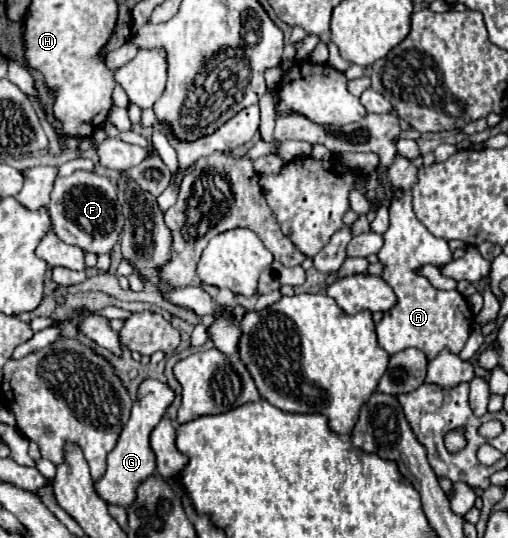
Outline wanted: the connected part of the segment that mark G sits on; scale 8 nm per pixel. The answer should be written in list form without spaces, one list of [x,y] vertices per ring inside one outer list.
[[[146,378],[140,388],[138,388],[138,398],[132,406],[132,414],[128,424],[124,426],[116,448],[108,454],[108,470],[106,474],[94,484],[98,496],[102,500],[106,500],[108,504],[120,504],[120,506],[128,506],[134,502],[136,498],[136,488],[156,470],[156,460],[154,460],[154,452],[150,448],[150,432],[152,428],[156,428],[156,424],[164,418],[168,406],[174,400],[174,390],[160,380],[154,378]]]

